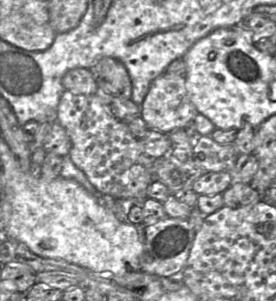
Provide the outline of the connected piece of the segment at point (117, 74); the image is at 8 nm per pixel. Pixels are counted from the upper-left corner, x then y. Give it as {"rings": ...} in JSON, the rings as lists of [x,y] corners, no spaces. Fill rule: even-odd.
{"rings":[[[104,57],[89,68],[99,88],[130,99],[132,83],[126,67],[117,59]]]}

